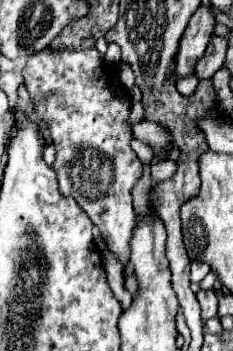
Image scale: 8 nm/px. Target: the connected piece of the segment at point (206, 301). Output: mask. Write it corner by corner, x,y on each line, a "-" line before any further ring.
213,290
197,292
197,300
201,304
201,318
203,318
203,322
217,314
217,296
215,296

